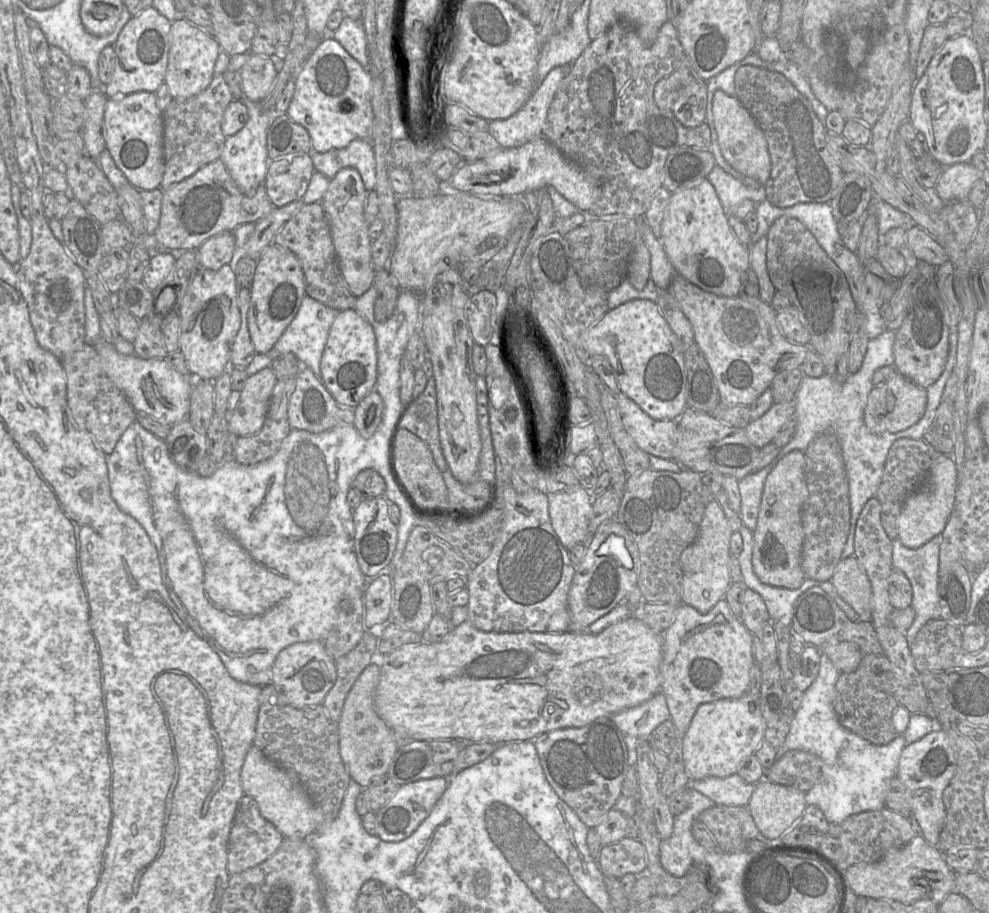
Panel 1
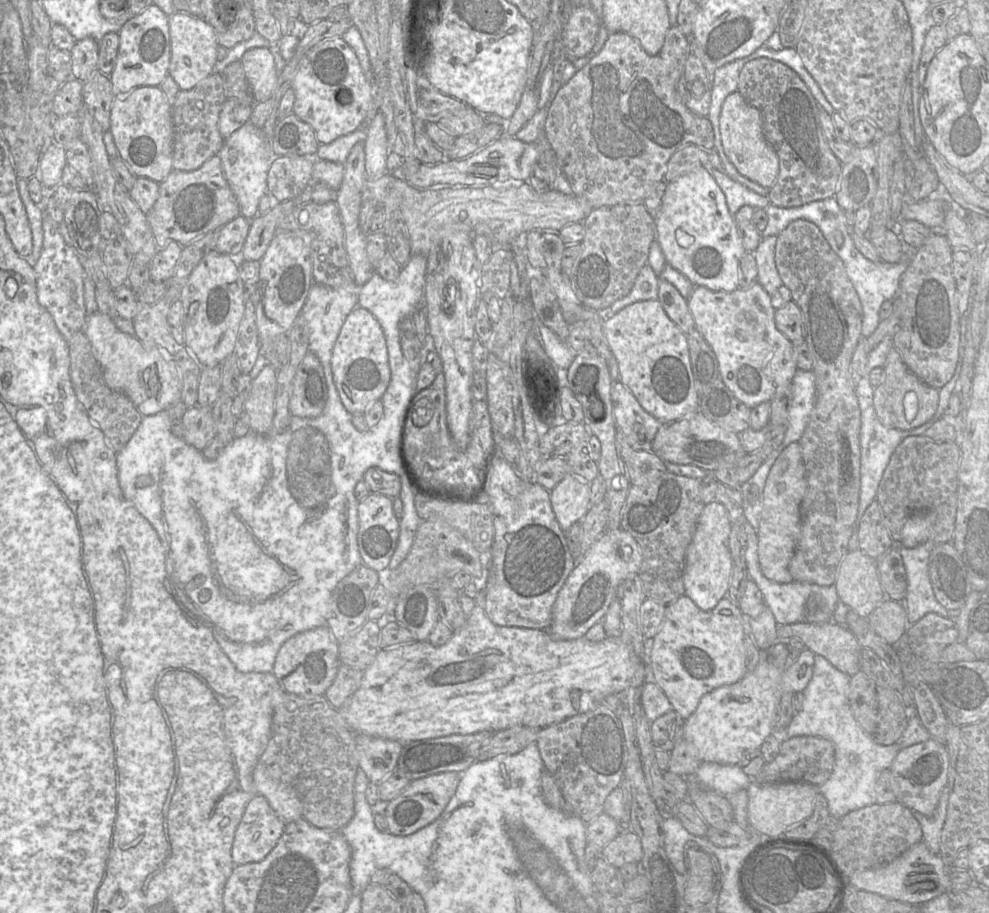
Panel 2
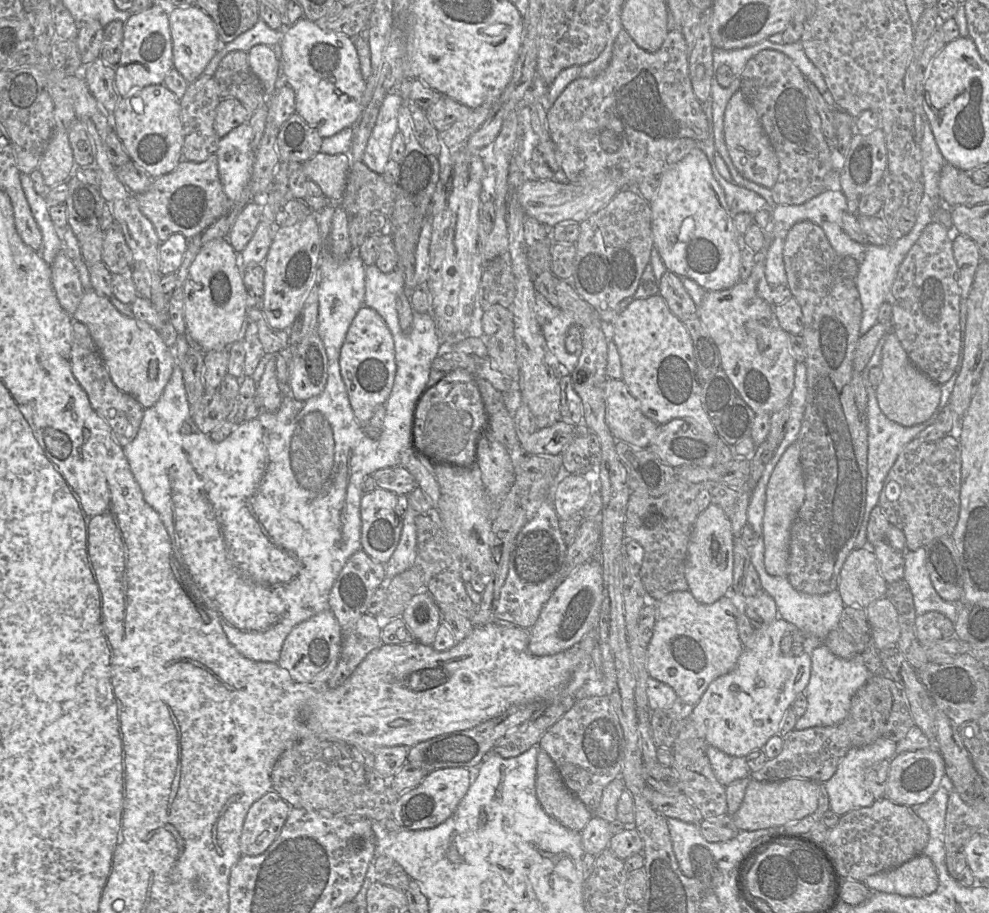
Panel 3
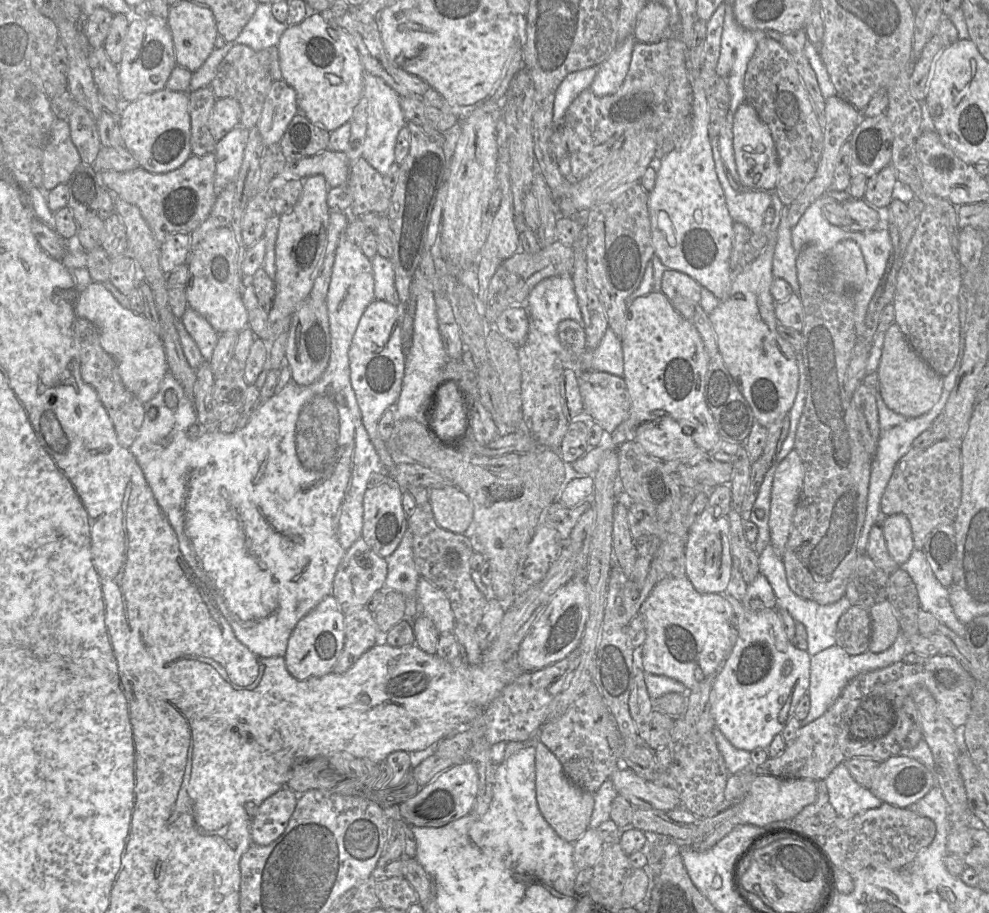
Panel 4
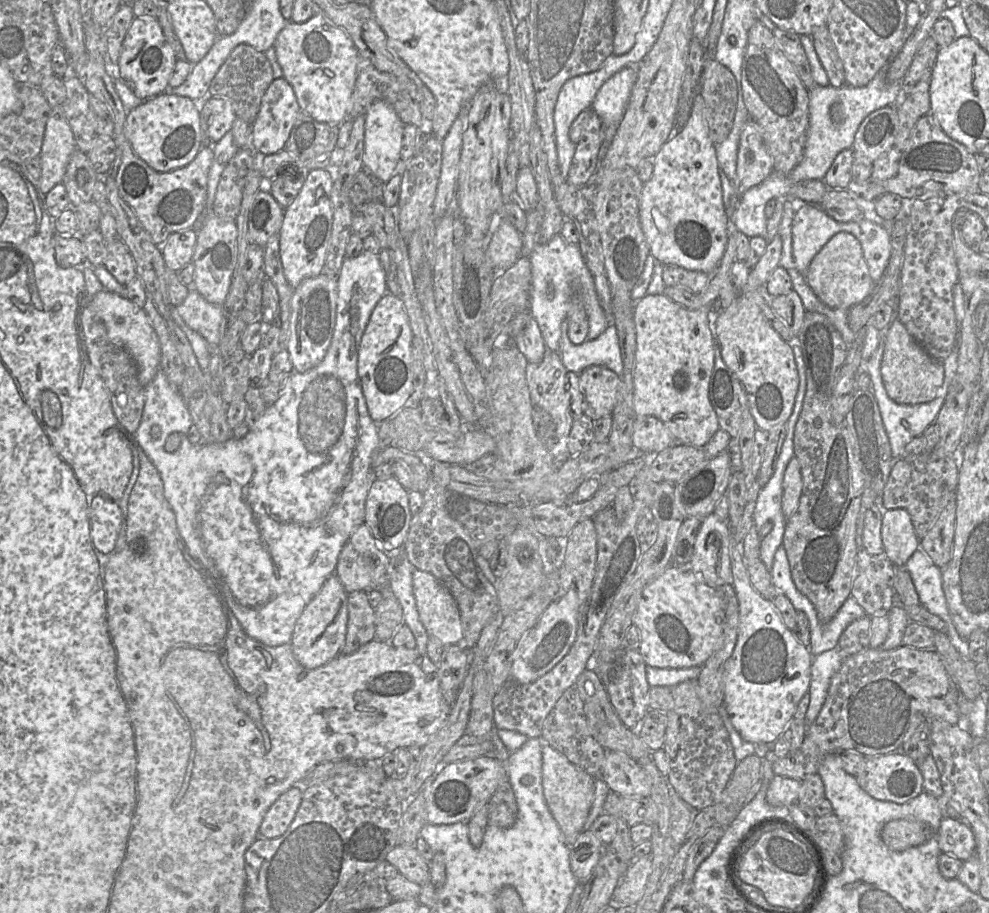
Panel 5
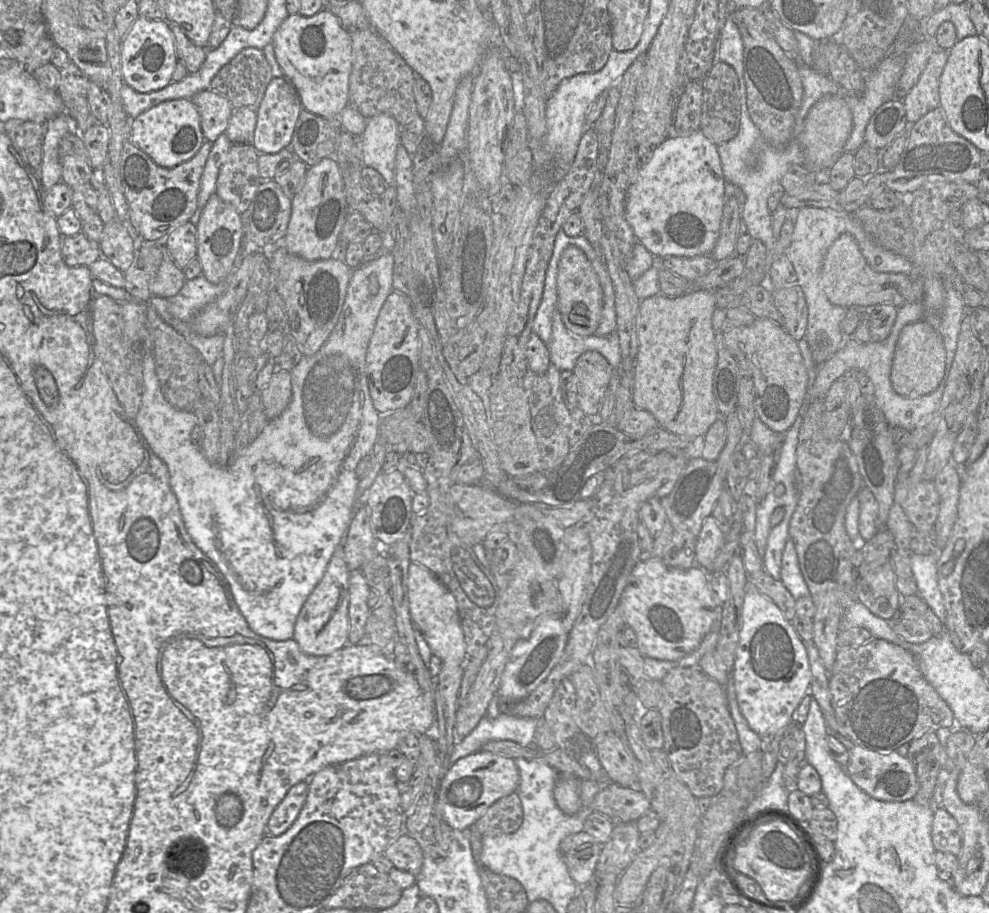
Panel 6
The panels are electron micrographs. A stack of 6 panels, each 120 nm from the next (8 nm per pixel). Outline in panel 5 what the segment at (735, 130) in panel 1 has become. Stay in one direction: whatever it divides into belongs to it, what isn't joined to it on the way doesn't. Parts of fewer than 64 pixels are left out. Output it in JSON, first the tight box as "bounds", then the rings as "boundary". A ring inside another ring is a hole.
{"bounds":[725,118,773,219],"boundary":[[[750,118],[740,134],[734,193],[730,196],[730,207],[725,208],[729,219],[739,205],[741,195],[761,184],[773,171],[773,161],[764,145],[760,128]]]}

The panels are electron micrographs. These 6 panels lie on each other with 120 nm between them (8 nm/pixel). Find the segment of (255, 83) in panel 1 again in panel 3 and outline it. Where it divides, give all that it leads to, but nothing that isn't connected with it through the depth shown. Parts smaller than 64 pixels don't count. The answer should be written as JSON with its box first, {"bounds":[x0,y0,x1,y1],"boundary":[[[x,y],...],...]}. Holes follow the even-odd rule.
{"bounds":[247,44,281,95],"boundary":[[[258,44],[247,53],[250,67],[261,82],[266,95],[272,94],[281,83],[279,61],[273,49],[268,45]]]}

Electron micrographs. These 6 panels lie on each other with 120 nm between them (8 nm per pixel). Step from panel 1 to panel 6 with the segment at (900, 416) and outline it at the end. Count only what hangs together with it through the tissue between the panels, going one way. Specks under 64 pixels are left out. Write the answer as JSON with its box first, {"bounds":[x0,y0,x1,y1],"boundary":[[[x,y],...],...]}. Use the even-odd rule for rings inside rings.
{"bounds":[891,320,946,398],"boundary":[[[925,320],[905,325],[900,331],[891,369],[891,383],[896,393],[917,398],[934,391],[945,374],[946,351],[943,337]]]}

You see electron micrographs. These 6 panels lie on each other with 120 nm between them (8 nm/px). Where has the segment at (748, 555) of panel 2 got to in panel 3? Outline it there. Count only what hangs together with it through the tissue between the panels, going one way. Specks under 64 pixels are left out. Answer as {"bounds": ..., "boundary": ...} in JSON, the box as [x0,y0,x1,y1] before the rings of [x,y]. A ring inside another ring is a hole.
{"bounds":[750,537,845,647],"boundary":[[[756,537],[755,543],[750,547],[751,564],[755,567],[761,582],[762,590],[768,593],[776,602],[778,616],[794,624],[806,635],[806,639],[814,642],[815,647],[823,644],[827,635],[838,628],[839,618],[845,607],[838,590],[823,595],[811,595],[797,591],[787,576],[772,576],[767,573],[764,565],[764,542]]]}

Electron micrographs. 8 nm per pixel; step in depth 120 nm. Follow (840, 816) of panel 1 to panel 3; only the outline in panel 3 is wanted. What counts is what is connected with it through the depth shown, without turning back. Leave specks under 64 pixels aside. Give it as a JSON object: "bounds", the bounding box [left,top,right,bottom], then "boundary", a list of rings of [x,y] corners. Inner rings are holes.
{"bounds":[794,644,933,816],"boundary":[[[824,644],[815,647],[811,653],[811,675],[804,691],[807,697],[807,709],[802,716],[798,717],[794,729],[804,730],[842,722],[850,711],[853,696],[865,685],[871,675],[860,655],[843,659],[834,655]],[[913,725],[907,735],[897,743],[880,737],[866,746],[851,748],[838,764],[833,776],[824,783],[829,796],[829,808],[842,816],[852,810],[872,805],[875,799],[864,783],[866,768],[880,760],[891,760],[903,752],[927,748],[933,748],[931,741],[917,725]]]}

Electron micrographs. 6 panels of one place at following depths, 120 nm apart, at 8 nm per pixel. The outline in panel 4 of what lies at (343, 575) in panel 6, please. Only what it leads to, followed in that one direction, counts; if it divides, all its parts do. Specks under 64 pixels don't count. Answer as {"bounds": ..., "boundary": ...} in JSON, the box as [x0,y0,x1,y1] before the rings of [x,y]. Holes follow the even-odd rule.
{"bounds":[284,596,345,680],"boundary":[[[326,596],[314,609],[301,618],[288,639],[284,661],[288,672],[298,680],[322,677],[332,672],[345,644],[345,614],[336,598]]]}

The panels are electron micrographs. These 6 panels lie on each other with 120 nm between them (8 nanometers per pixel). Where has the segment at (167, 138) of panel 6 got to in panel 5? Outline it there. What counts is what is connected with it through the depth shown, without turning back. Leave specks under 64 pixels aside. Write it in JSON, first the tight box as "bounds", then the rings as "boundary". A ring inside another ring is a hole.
{"bounds":[125,92,203,172],"boundary":[[[163,92],[128,112],[125,135],[134,152],[157,172],[188,165],[203,146],[200,106],[188,97]]]}

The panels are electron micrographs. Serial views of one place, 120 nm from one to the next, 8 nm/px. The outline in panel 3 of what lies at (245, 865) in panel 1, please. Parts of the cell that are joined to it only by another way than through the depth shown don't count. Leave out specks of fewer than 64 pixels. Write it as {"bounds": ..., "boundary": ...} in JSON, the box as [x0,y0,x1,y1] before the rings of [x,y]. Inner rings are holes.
{"bounds":[239,790,291,856],"boundary":[[[273,790],[256,800],[243,820],[239,838],[241,856],[264,853],[279,836],[291,808]]]}

